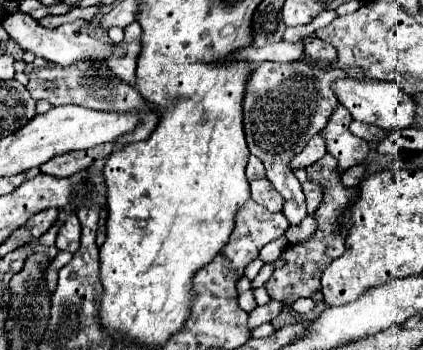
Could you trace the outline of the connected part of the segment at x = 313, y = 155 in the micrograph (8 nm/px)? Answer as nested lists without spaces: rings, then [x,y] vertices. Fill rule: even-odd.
[[[320,134],[312,136],[310,142],[306,144],[306,148],[302,148],[300,154],[296,154],[292,160],[290,160],[290,168],[292,170],[298,170],[298,168],[308,168],[310,164],[318,162],[322,156],[326,154],[326,142]]]

